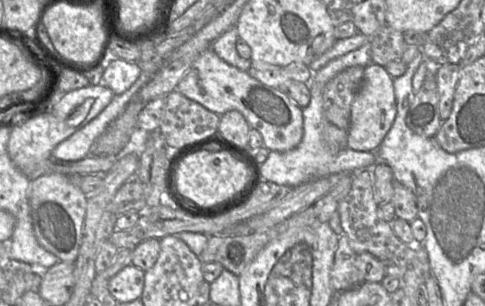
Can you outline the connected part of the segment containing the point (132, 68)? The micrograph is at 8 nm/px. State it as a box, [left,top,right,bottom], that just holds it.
[103,58,142,95]

